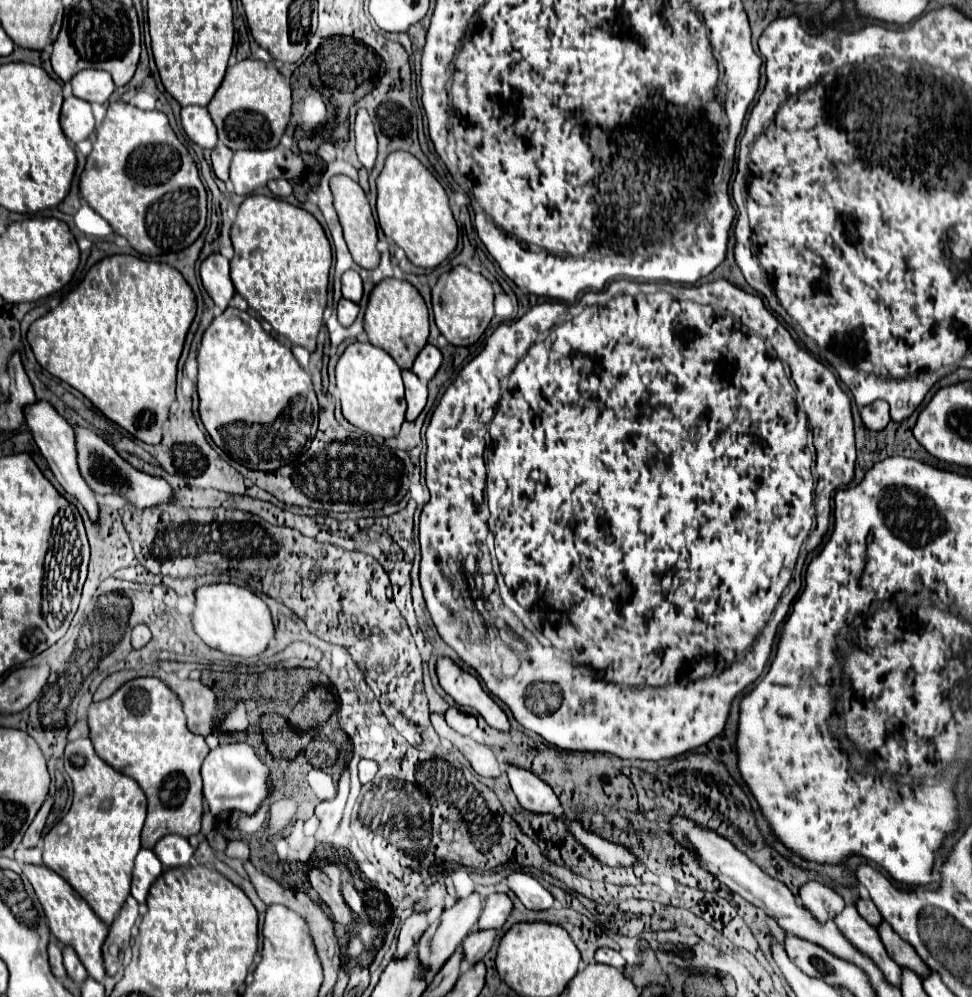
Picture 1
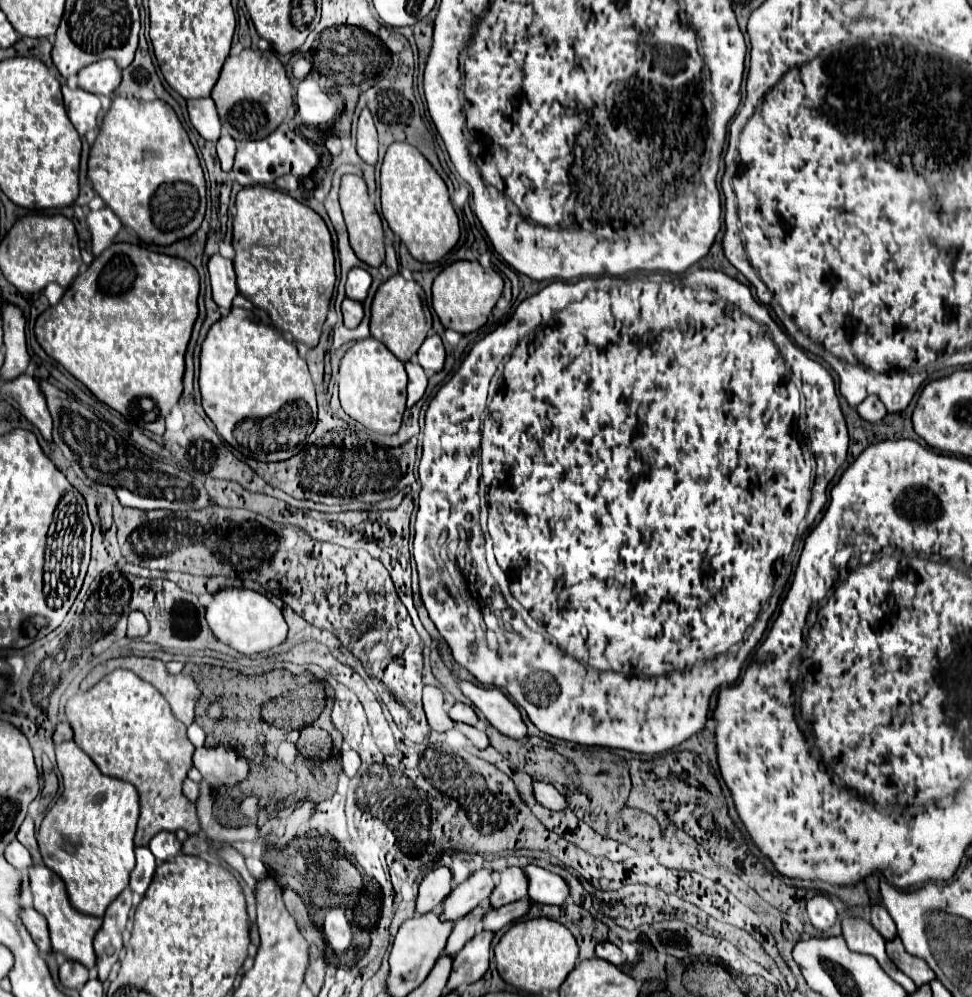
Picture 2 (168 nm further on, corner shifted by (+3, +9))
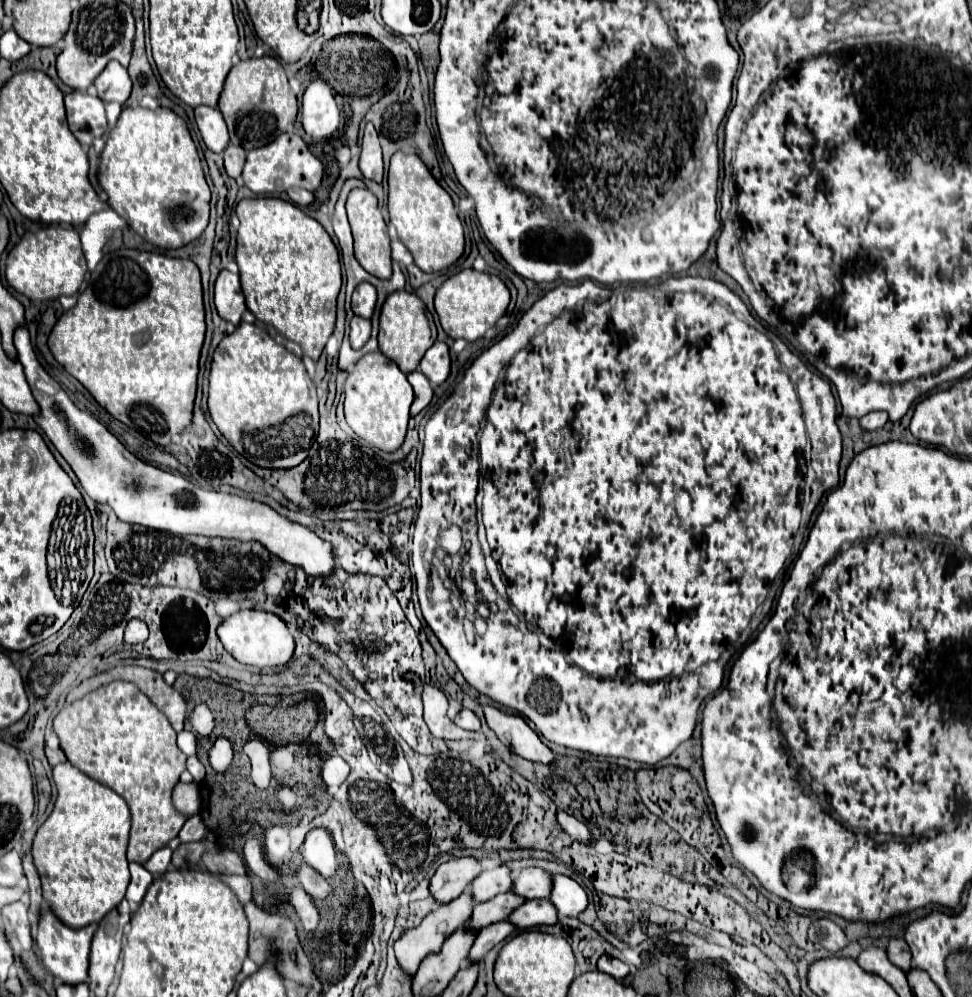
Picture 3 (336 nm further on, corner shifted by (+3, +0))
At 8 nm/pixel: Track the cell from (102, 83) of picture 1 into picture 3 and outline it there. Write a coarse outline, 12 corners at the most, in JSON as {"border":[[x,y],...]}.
{"border":[[112,60],[94,80],[100,100],[124,104],[132,82]]}

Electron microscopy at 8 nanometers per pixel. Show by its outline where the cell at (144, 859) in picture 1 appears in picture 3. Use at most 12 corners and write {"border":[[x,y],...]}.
{"border":[[130,864],[126,900],[140,904],[152,874],[142,864]]}

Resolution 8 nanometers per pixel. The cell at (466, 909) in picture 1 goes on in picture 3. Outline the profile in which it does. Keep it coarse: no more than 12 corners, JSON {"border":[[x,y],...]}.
{"border":[[506,866],[486,870],[472,882],[474,902],[512,890]]}

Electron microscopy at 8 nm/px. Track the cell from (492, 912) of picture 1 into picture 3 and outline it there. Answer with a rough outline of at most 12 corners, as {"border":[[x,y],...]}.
{"border":[[524,868],[512,892],[532,900],[548,898],[550,874]]}

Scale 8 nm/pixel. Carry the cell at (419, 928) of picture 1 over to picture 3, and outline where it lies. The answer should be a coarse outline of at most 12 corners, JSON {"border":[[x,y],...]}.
{"border":[[474,858],[448,860],[430,880],[436,904],[458,898],[480,874]]}

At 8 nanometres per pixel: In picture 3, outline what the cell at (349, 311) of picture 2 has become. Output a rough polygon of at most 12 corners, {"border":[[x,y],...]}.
{"border":[[350,320],[350,344],[362,348],[370,336],[370,320]]}

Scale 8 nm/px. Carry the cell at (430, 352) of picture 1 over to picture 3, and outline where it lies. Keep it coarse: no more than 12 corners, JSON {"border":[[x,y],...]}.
{"border":[[434,342],[420,370],[434,386],[450,374],[450,354],[444,342]]}

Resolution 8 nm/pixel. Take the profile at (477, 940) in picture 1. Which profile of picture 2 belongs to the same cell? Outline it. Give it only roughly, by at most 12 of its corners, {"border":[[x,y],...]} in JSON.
{"border":[[532,899],[488,909],[484,929],[500,931],[508,923],[524,917]]}

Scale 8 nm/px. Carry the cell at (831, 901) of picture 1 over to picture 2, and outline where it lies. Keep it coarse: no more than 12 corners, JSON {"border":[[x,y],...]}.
{"border":[[826,895],[810,899],[810,923],[826,931],[836,923],[836,907]]}

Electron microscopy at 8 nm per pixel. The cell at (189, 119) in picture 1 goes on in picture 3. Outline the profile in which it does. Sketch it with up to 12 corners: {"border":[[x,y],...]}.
{"border":[[220,110],[194,114],[206,148],[224,152],[228,130]]}

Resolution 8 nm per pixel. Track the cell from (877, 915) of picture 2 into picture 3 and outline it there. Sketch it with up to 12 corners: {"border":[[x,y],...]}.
{"border":[[890,938],[886,952],[892,964],[910,968],[912,954],[902,938]]}

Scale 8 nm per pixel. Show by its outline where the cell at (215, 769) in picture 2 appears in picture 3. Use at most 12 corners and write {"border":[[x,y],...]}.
{"border":[[196,756],[188,758],[188,772],[200,784],[206,776]]}

